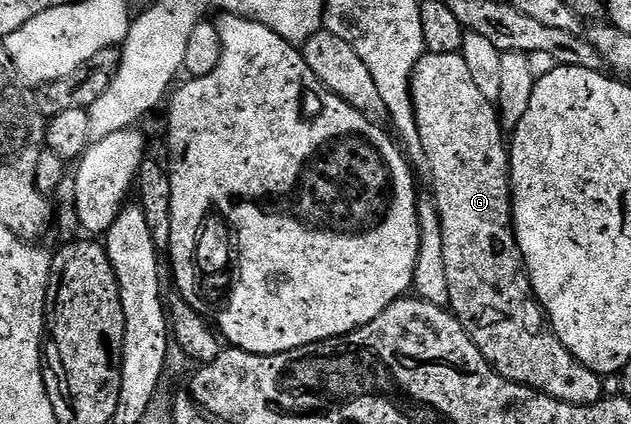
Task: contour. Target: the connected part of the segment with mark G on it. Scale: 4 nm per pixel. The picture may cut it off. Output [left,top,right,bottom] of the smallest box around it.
[412,51,605,406]

